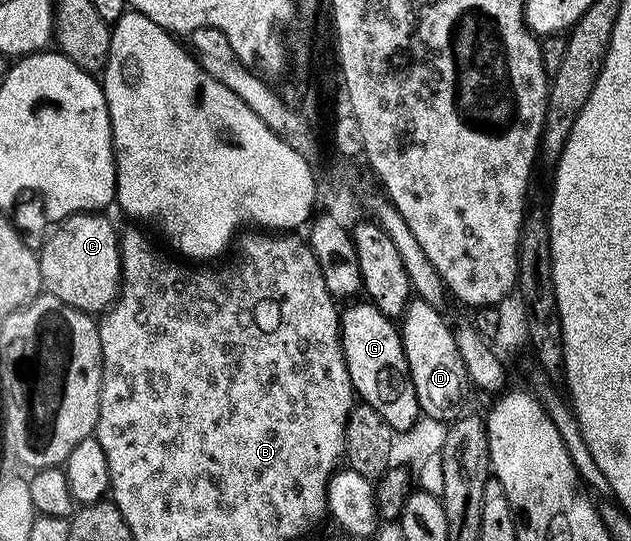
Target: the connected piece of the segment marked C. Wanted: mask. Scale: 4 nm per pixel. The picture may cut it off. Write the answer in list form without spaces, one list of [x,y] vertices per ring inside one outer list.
[[[100,211],[77,212],[75,215],[62,220],[45,238],[45,245],[39,248],[37,258],[44,291],[48,295],[59,298],[59,302],[67,302],[67,306],[78,308],[80,312],[90,314],[104,313],[116,300],[118,292],[121,291],[121,241],[119,239],[119,228],[116,228],[105,217],[105,214]]]

